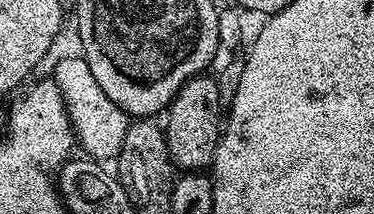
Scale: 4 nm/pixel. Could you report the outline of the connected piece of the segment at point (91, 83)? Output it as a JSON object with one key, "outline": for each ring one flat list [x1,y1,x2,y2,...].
{"outline":[[63,57,51,72,55,84,62,93,71,126,75,132,76,142,85,149,84,154,92,160,118,158,121,145,124,144,125,133,131,124,130,116,115,101,110,101,105,91,97,84,86,58]]}

